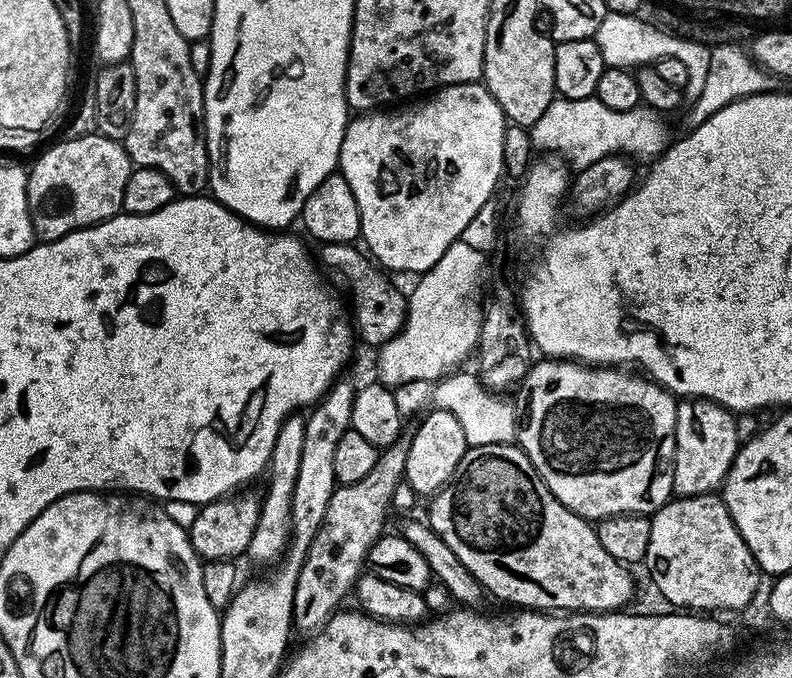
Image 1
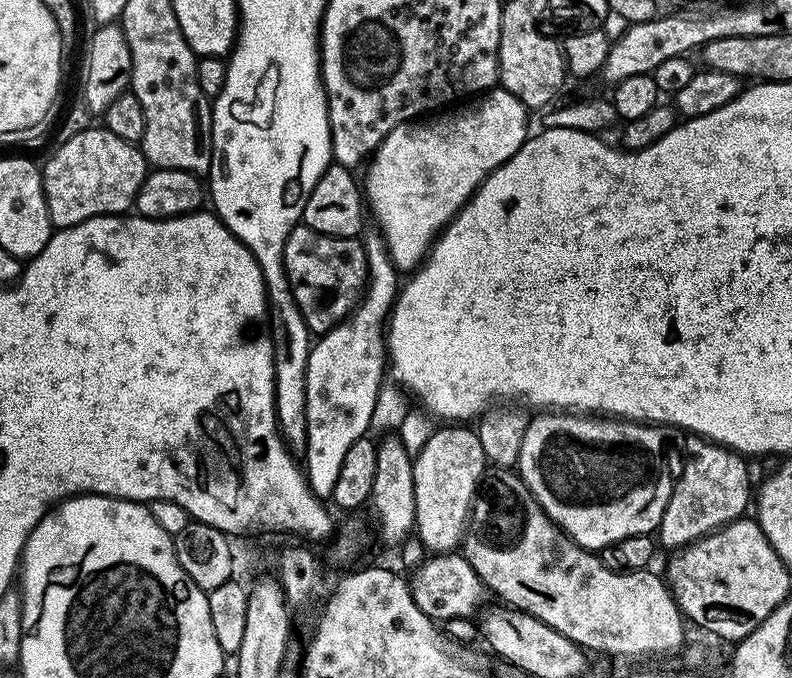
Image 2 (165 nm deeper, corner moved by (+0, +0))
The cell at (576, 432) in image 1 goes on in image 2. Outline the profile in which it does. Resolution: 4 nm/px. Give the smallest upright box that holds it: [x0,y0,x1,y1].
[518,410,677,553]

